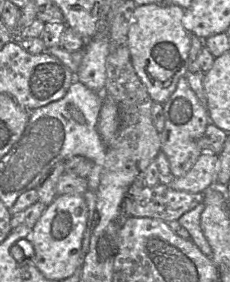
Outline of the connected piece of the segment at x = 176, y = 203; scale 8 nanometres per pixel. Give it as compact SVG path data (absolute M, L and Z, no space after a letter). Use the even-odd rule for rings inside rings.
M166 184L145 186L136 195L127 193L123 201L123 213L126 217L153 218L171 223L203 201L204 193L177 191Z

